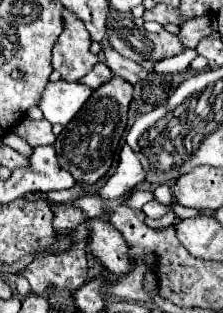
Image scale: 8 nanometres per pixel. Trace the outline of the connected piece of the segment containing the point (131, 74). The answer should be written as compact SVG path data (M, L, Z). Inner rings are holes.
M109 45L103 47L103 55L105 55L105 63L107 63L107 67L113 71L113 75L125 79L127 83L133 85L133 83L141 81L143 77L147 77L147 73L139 67L139 63L121 57L121 55L115 53Z

